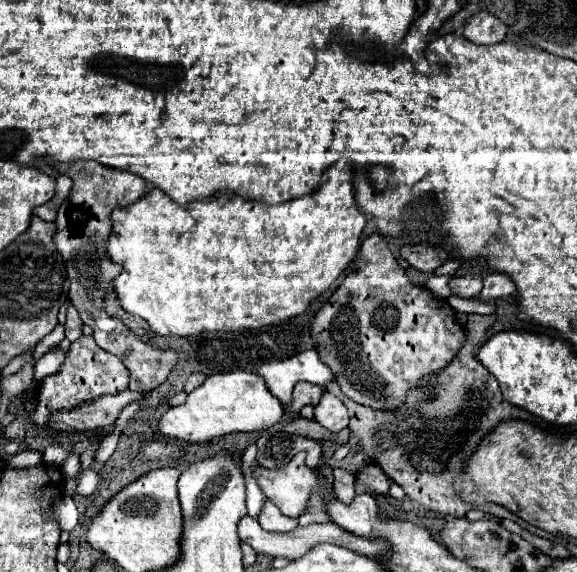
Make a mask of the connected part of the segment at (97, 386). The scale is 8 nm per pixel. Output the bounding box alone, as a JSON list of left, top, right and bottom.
[32,335,128,429]

